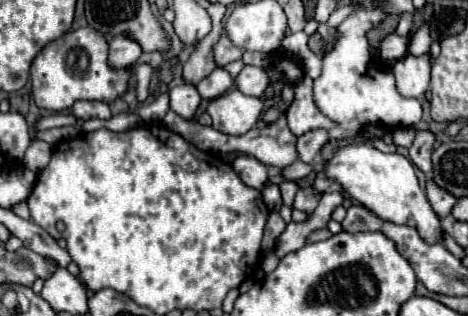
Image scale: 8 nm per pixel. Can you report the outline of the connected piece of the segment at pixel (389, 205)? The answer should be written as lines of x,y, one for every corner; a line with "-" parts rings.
348,144
338,148
334,156
324,164
324,174
326,178
336,180
344,192
348,192
358,204
374,212
378,218
402,226
412,226
426,242
440,240
440,218
432,210
426,192
420,188
414,166
408,158
380,152
370,144

